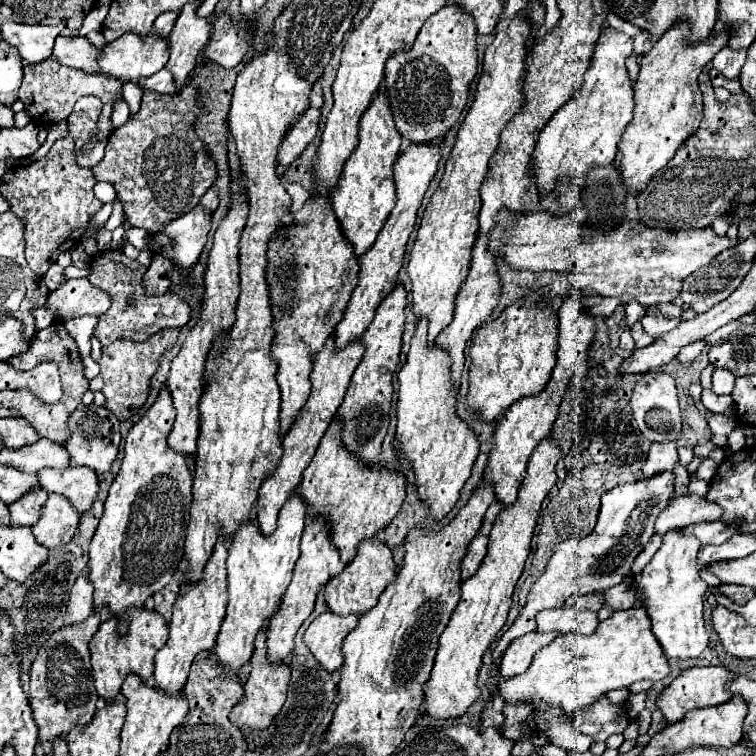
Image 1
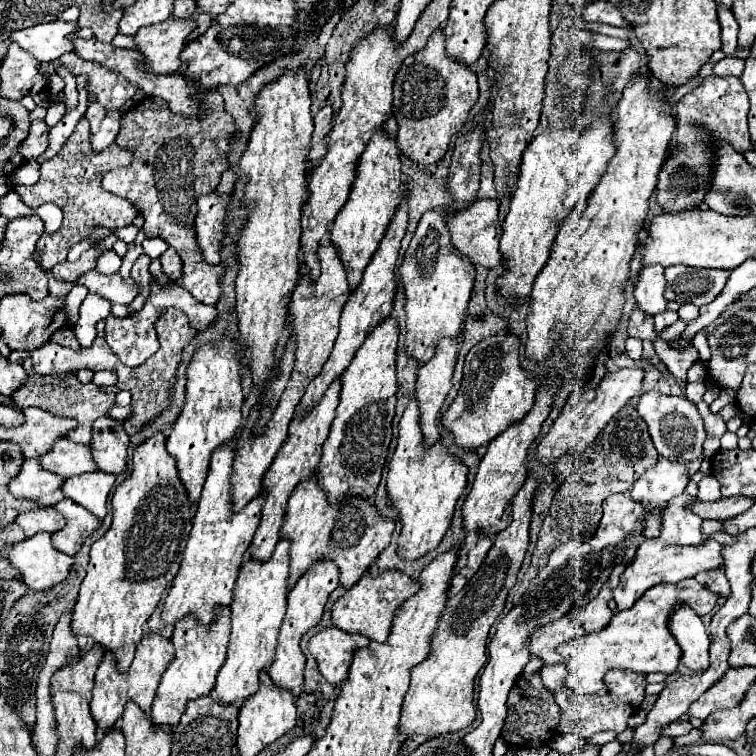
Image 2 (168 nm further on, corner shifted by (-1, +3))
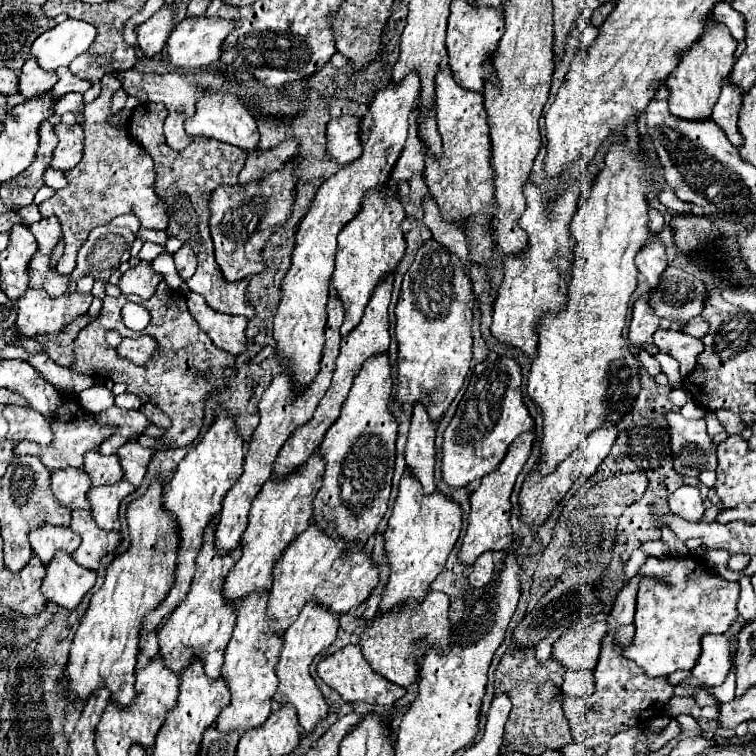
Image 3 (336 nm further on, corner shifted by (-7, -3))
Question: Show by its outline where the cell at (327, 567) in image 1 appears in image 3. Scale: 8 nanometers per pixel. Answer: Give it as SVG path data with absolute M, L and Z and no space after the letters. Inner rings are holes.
M313 602L307 604L303 608L303 612L299 614L299 618L295 620L295 624L291 624L287 628L287 640L283 636L283 650L279 654L279 664L275 668L275 674L279 678L279 688L277 694L273 696L273 700L277 704L291 704L297 710L299 716L299 724L303 728L303 734L311 734L315 730L315 726L327 718L329 714L329 706L323 700L321 690L317 688L313 676L309 674L309 666L313 662L315 656L323 654L337 638L337 626L339 626L339 616L329 612L327 608L317 608Z

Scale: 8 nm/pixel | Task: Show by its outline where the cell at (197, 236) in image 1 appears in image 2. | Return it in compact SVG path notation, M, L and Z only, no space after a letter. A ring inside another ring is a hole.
M209 192L199 200L199 212L195 216L195 238L199 250L209 264L219 264L219 248L225 230L225 208L229 206L229 198L219 196L217 192Z

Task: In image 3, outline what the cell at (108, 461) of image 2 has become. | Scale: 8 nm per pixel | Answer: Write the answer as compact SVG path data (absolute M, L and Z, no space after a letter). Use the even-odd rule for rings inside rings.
M127 442L125 446L119 448L117 456L121 460L121 466L123 466L123 472L125 472L125 480L139 488L141 480L143 480L143 476L147 472L147 466L149 466L149 462L153 458L153 450L141 448L137 442Z

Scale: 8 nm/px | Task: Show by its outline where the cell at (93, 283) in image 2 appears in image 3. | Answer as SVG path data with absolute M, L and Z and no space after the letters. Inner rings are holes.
M141 260L139 266L129 268L119 282L119 288L123 294L135 294L143 300L149 300L155 294L155 288L163 282L165 278L161 274L157 274L151 268L151 262Z

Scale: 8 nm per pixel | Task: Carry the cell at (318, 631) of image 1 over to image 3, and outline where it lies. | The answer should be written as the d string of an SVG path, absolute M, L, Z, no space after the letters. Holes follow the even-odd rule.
M345 646L343 650L335 652L333 656L323 658L317 664L317 674L327 686L337 690L345 702L367 702L367 704L377 704L377 706L391 708L397 700L401 700L407 694L405 688L401 688L397 684L391 684L381 674L373 672L371 666L367 664L367 660L363 658L359 646Z

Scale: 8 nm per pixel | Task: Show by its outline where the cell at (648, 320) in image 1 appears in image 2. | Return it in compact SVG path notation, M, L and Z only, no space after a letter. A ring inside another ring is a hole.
M645 266L641 270L639 282L635 286L635 300L645 314L655 316L665 310L667 306L667 300L663 296L665 284L667 282L665 282L661 266Z

